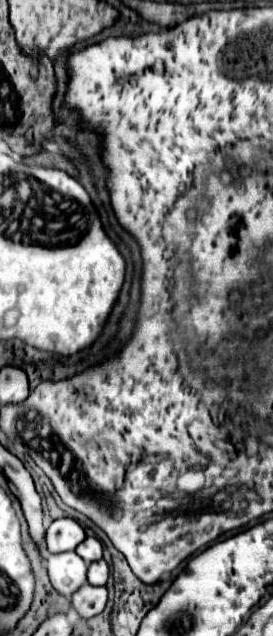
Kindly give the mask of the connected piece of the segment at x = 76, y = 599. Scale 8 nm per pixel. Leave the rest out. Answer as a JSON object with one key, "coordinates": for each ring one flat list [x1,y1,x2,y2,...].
{"coordinates":[[83,585,73,595,73,607,83,619,91,619,91,617,103,613,105,605,107,605,107,587]]}

